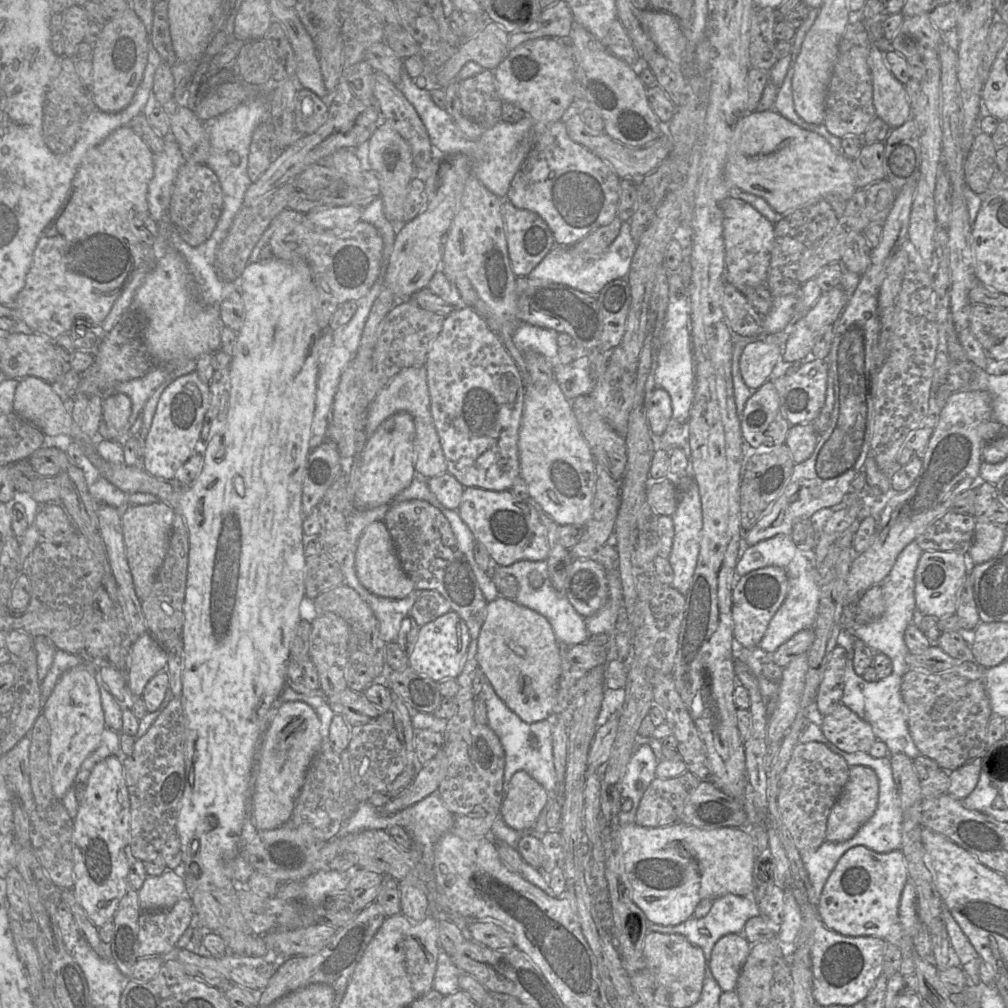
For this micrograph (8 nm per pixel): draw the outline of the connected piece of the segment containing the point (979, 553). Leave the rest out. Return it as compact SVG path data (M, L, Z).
M977 520L974 542L969 550L973 565L985 563L998 555L1006 536L1005 527L988 520Z

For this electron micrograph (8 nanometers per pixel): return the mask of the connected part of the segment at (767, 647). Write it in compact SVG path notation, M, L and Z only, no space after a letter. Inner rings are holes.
M778 534L770 539L749 546L736 563L736 573L742 577L751 571L768 566L782 568L788 578L786 598L770 620L767 630L759 644L762 650L773 653L798 632L813 628L818 613L821 586L820 576L814 563L814 550L812 552L799 550L795 546L791 535Z

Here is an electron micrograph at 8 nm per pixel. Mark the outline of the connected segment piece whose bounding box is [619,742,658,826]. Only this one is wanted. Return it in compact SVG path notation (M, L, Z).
M640 742L629 760L622 781L621 800L629 798L633 803L629 811L620 812L619 826L634 822L642 798L641 793L656 778L655 769L657 763L655 754L648 743Z

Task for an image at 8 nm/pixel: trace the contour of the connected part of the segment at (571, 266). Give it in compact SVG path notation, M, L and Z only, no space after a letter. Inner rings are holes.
M629 221L623 222L619 234L600 258L587 262L577 256L571 246L555 244L527 277L565 284L597 298L607 283L619 278L627 281L626 276L628 275L636 248L637 242L635 242L631 236Z

